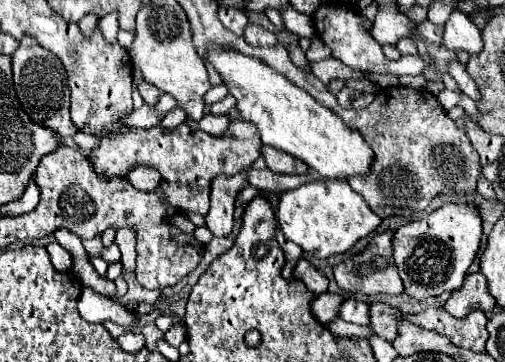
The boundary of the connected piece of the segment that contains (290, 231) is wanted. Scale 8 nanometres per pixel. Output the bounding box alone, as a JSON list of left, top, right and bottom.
[277,179,381,259]

